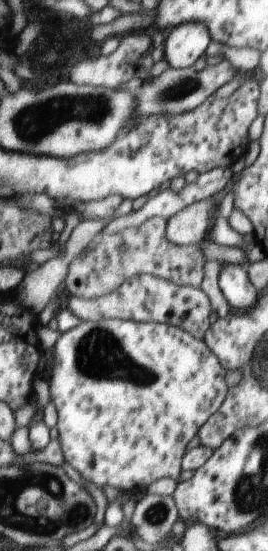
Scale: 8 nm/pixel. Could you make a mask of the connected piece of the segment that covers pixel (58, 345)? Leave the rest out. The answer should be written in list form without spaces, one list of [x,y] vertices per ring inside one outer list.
[[[99,319],[93,322],[80,322],[73,329],[62,333],[61,337],[54,343],[48,351],[48,361],[46,363],[46,380],[49,384],[50,401],[55,406],[57,412],[56,428],[58,431],[58,441],[64,455],[65,463],[69,463],[80,473],[82,478],[90,481],[98,487],[110,485],[116,487],[123,493],[137,493],[146,491],[147,487],[162,478],[180,479],[182,461],[186,454],[188,441],[198,433],[198,429],[220,409],[228,395],[228,383],[226,383],[226,371],[220,365],[218,357],[211,348],[206,347],[207,343],[198,341],[192,334],[176,326],[156,323],[156,322],[136,322],[121,319]]]

